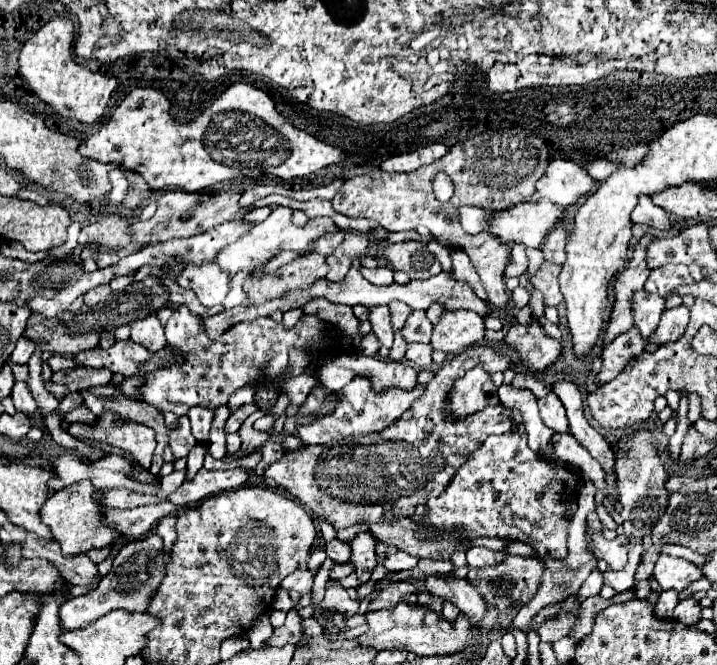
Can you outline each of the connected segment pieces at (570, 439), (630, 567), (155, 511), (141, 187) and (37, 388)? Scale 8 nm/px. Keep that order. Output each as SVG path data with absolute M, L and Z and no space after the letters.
M554 434L554 456L558 462L576 466L582 476L590 478L596 484L598 492L606 492L602 466L598 466L592 454L586 452L584 446L580 446L580 442L572 434Z
M630 554L628 558L628 564L624 566L624 570L606 570L604 572L604 584L612 586L616 592L624 592L624 590L630 590L634 586L634 568L638 566L638 558L640 554Z
M160 502L160 504L146 504L146 506L130 508L130 510L110 510L110 514L106 514L106 522L110 522L110 526L118 526L118 530L122 530L124 536L136 538L136 536L148 534L156 526L158 520L172 514L180 514L186 508L188 506Z
M124 170L124 172L126 172L126 178L128 178L128 182L130 182L130 190L128 190L126 198L122 200L122 204L128 206L128 208L138 208L138 206L146 204L146 200L148 200L152 194L150 194L150 188L146 186L144 178L142 178L140 174L130 172L130 170Z
M42 343L36 345L35 351L31 356L29 366L29 376L26 380L28 388L38 405L38 412L43 417L46 412L54 412L59 403L56 398L50 394L42 381L41 355L43 352Z

